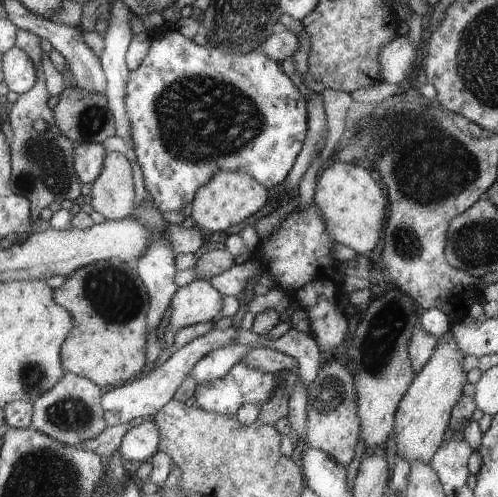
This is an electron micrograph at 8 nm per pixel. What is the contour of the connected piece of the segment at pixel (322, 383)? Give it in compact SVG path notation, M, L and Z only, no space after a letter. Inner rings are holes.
M331 361L321 368L317 380L310 384L308 395L308 435L305 438L307 444L328 452L337 461L349 466L357 456L357 444L362 434L354 372L347 365Z

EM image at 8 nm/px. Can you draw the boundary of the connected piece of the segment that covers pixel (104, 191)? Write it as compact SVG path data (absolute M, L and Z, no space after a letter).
M109 152L100 177L93 183L91 205L107 220L121 220L135 214L133 166L125 154Z

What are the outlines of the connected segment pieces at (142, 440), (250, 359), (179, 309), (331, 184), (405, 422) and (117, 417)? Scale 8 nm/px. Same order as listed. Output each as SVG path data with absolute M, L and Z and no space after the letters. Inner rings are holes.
M146 421L129 430L118 449L127 463L149 461L159 450L160 436L155 421Z
M271 347L252 348L243 361L249 366L273 374L290 372L294 375L300 371L299 362L294 356Z
M197 279L179 287L170 306L170 330L177 334L182 328L213 321L223 305L224 296L210 281Z
M338 161L332 163L319 177L313 197L335 242L350 246L364 255L377 248L386 229L389 200L369 170Z
M449 331L439 340L433 358L414 378L396 414L393 436L397 443L397 454L411 462L430 464L433 460L445 440L447 428L450 428L453 409L463 397L463 386L467 384L467 370L463 366L466 354L458 345L455 335Z
M230 326L225 330L211 329L206 335L196 338L193 342L187 344L187 346L178 349L162 365L153 368L143 378L129 380L129 382L107 391L103 395L102 405L108 426L116 427L131 422L131 420L135 420L139 416L147 418L147 416L159 414L159 411L168 402L173 400L175 392L185 382L187 374L192 372L193 367L214 350L233 345L240 330L241 328L235 328L235 326Z

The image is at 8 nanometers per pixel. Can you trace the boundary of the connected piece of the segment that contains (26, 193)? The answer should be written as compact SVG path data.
M18 30L16 46L27 51L27 54L33 58L38 68L38 81L27 94L21 94L19 102L15 102L11 114L8 114L11 116L11 126L15 128L15 138L11 144L14 191L31 201L34 220L47 216L47 206L51 206L53 202L77 200L83 188L83 182L74 167L74 150L77 144L63 134L56 123L54 108L49 106L49 90L45 84L45 70L41 65L45 51L42 41L40 36L28 30Z

